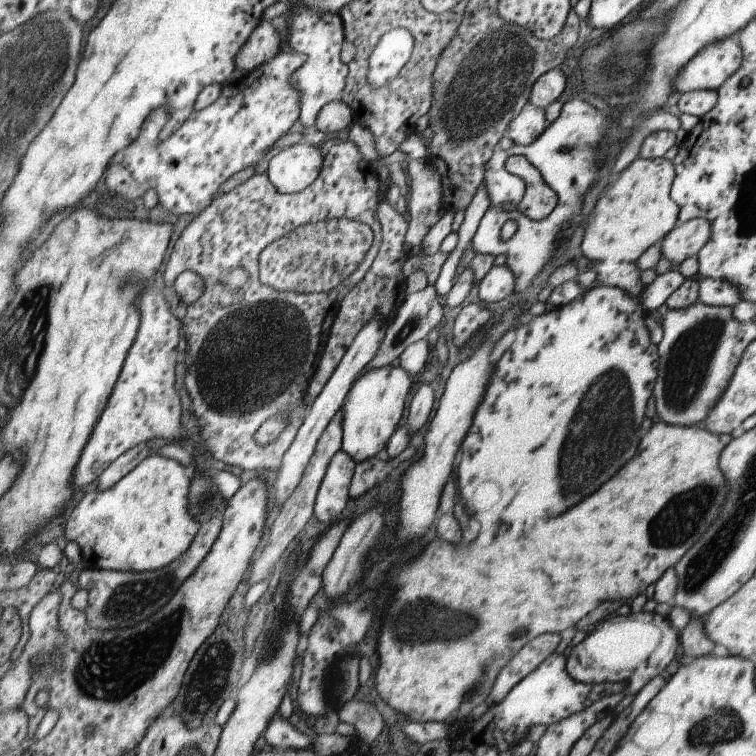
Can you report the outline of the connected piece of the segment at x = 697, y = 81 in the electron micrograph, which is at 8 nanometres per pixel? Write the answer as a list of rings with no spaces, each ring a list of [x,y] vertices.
[[[737,35],[707,45],[678,74],[678,92],[682,94],[694,90],[718,90],[738,72],[741,57]]]

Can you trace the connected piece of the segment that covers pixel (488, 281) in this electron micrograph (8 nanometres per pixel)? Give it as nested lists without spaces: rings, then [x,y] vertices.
[[[507,264],[494,266],[487,276],[479,283],[479,302],[495,304],[499,300],[505,300],[516,290],[516,274]]]

